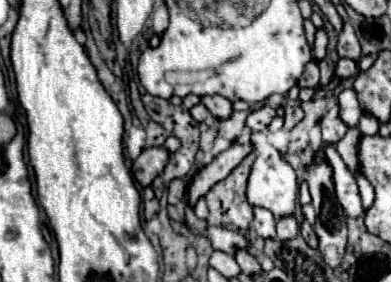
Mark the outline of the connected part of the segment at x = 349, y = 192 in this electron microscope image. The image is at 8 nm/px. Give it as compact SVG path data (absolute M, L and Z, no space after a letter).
M326 146L320 150L322 154L326 154L326 160L330 162L332 170L334 170L334 186L336 186L336 196L344 208L344 212L352 218L364 216L364 206L362 206L362 198L358 192L358 184L352 176L352 172L346 168L346 164L342 162L342 158L338 156L334 146Z

